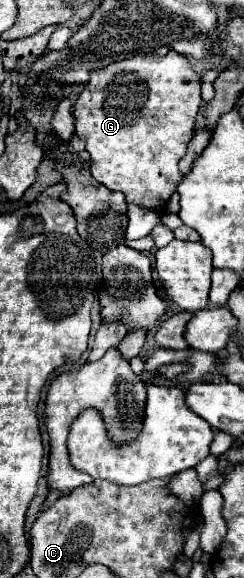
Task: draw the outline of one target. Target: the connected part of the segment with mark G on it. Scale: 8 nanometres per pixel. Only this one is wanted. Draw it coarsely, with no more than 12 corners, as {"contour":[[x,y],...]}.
{"contour":[[134,55],[74,105],[92,177],[162,209],[182,179],[200,77]]}

